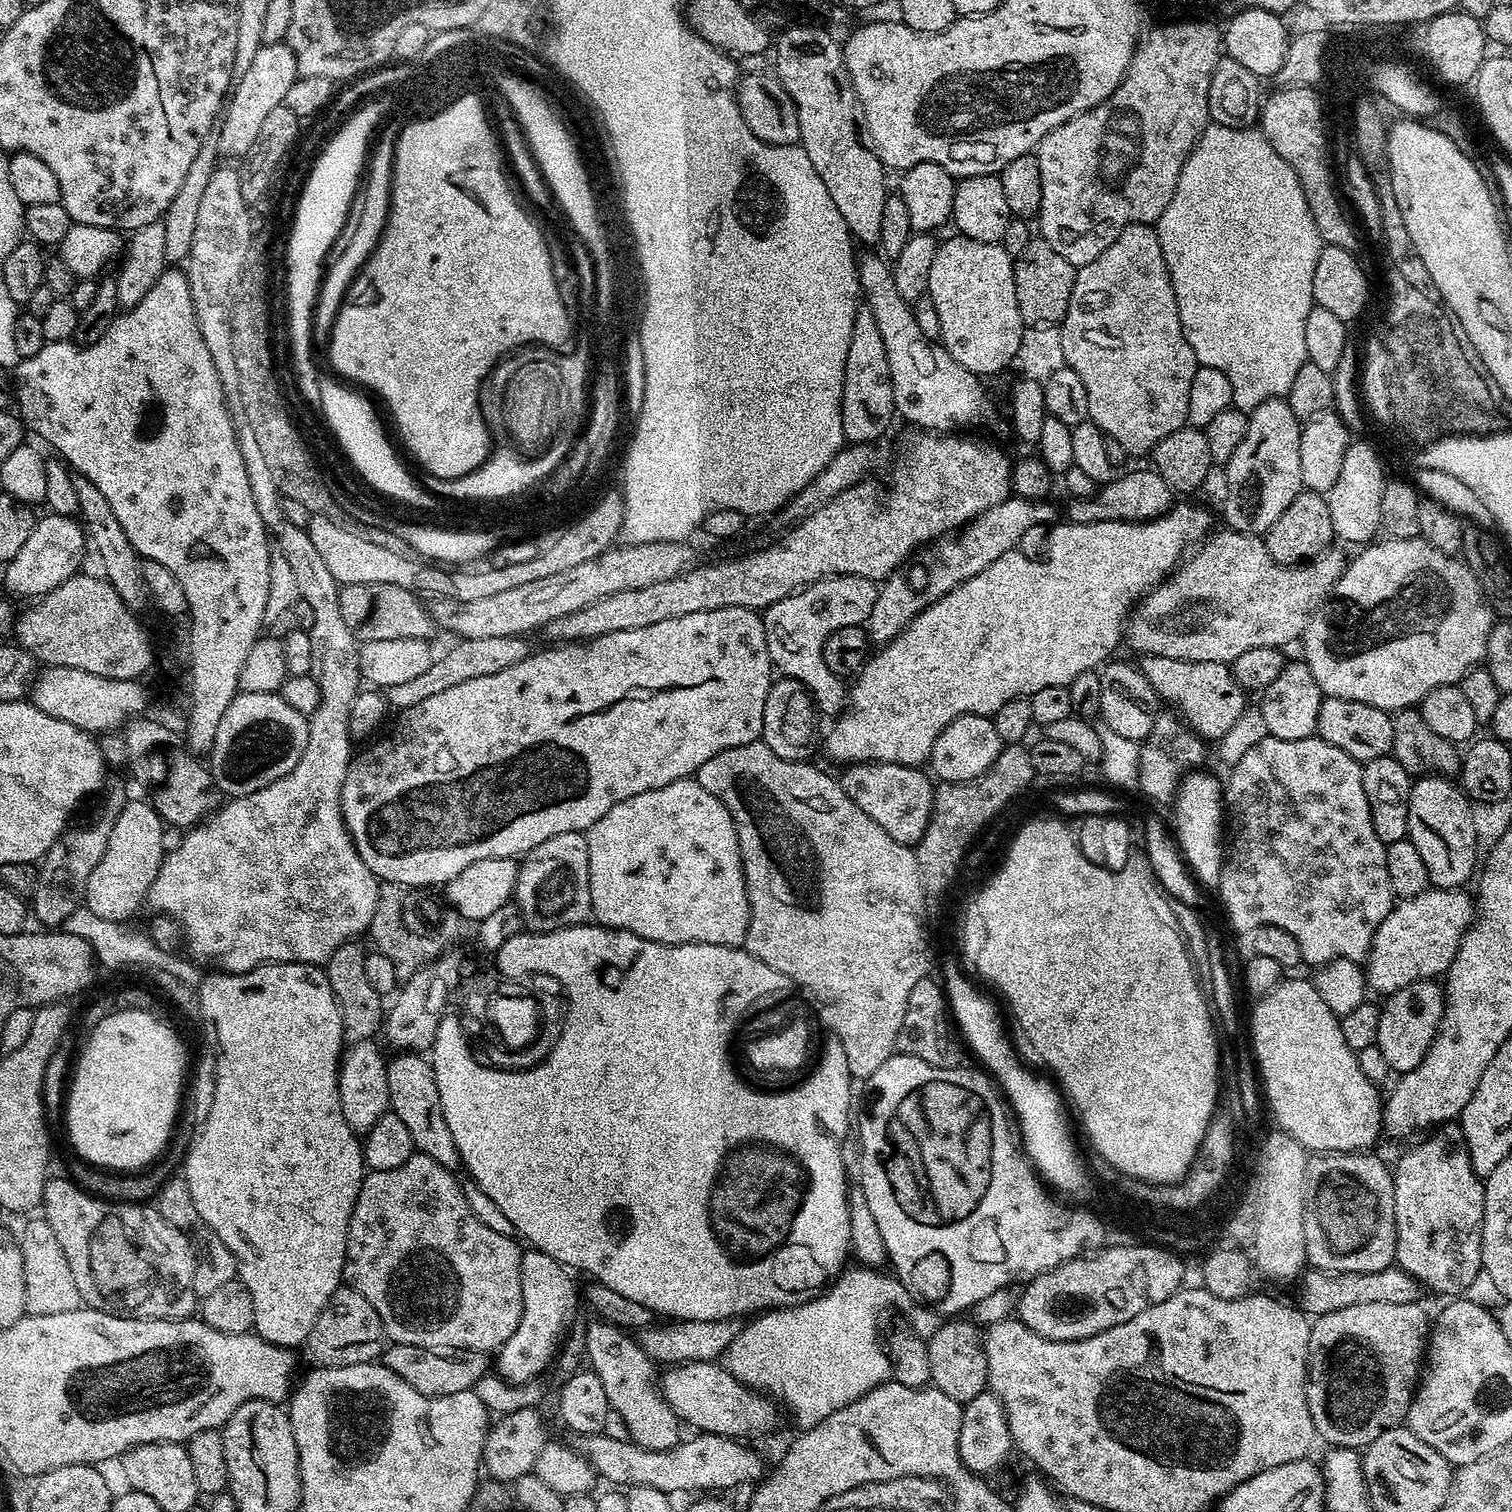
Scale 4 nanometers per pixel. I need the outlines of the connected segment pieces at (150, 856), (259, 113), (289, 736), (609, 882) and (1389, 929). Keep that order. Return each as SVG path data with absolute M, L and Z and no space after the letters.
M129 799L112 823L106 854L94 866L84 887L83 903L99 918L128 922L145 903L154 878L166 855L164 848L166 825L147 799Z
M287 43L261 44L254 59L250 61L250 66L239 73L238 81L227 101L221 121L221 153L229 152L236 158L243 157L250 146L254 146L254 138L258 138L258 133L262 131L264 119L273 112L274 106L284 103L286 90L294 86L296 79L296 58Z
M240 692L230 702L230 706L226 706L226 714L222 714L222 722L218 722L218 734L214 734L210 753L212 783L221 793L224 791L225 797L228 798L254 794L254 790L262 790L270 786L270 782L290 774L290 770L298 766L298 758L302 758L302 750L306 750L307 741L307 719L298 710L294 710L294 706L290 706L283 695L274 692L270 694Z
M694 778L670 782L670 786L662 786L658 790L646 790L646 794L634 794L634 798L626 798L626 802L618 802L594 822L586 833L588 838L588 881L590 882L590 902L592 916L597 925L605 928L623 928L631 935L646 938L653 944L713 944L726 946L729 950L741 947L746 938L746 930L750 924L750 906L748 891L744 881L744 867L738 846L738 834L734 830L734 822L730 818L730 810L718 802L708 790Z
M1429 887L1427 892L1418 894L1409 900L1393 903L1390 914L1378 926L1372 939L1372 945L1366 957L1366 984L1369 989L1383 994L1391 994L1410 986L1419 980L1436 980L1447 973L1458 946L1468 933L1474 919L1474 900L1467 891L1455 888Z

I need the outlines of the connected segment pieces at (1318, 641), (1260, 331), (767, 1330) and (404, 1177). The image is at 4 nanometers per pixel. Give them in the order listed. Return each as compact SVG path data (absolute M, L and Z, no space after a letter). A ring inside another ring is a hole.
M1384 538L1361 547L1356 557L1347 561L1344 572L1332 587L1332 597L1325 600L1308 618L1304 628L1302 645L1304 644L1303 663L1307 664L1310 674L1314 674L1314 682L1318 682L1324 696L1334 698L1350 698L1354 702L1366 702L1366 706L1378 706L1385 710L1399 710L1419 705L1421 700L1438 686L1447 684L1459 685L1463 676L1477 667L1488 655L1488 639L1494 623L1494 613L1484 598L1484 591L1478 586L1478 578L1464 563L1463 559L1442 554L1442 550L1434 550L1425 540L1393 540Z
M1209 123L1182 166L1178 186L1174 186L1174 198L1170 198L1166 210L1162 210L1154 227L1158 242L1162 242L1162 258L1166 258L1170 282L1174 286L1174 298L1178 298L1178 318L1182 318L1182 330L1186 334L1186 342L1190 342L1190 350L1194 350L1197 365L1222 370L1222 374L1230 378L1232 403L1242 412L1249 413L1267 400L1287 397L1298 370L1308 359L1304 333L1306 314L1310 314L1314 306L1314 266L1318 266L1318 254L1322 247L1318 226L1314 226L1314 214L1310 214L1310 206L1306 206L1306 194L1302 194L1302 182L1298 182L1298 174L1294 174L1294 170L1286 166L1282 154L1278 154L1278 150L1270 146L1264 133L1255 127L1231 128Z
M849 1267L823 1294L797 1308L769 1310L749 1319L722 1355L722 1367L731 1376L773 1401L784 1403L804 1430L813 1428L822 1418L842 1410L859 1396L865 1396L892 1375L892 1362L882 1343L882 1332L880 1336L880 1315L887 1308L903 1306L905 1285L895 1275L883 1276L885 1273L880 1270L855 1267Z
M416 1152L395 1170L369 1171L348 1219L344 1259L347 1287L358 1290L382 1318L389 1341L423 1348L469 1348L491 1353L514 1334L522 1318L521 1246L504 1232L483 1224L468 1205L453 1173Z

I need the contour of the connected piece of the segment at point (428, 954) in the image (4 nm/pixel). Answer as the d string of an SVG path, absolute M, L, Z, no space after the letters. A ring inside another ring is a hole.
M381 883L378 904L374 906L374 918L370 937L375 951L386 954L394 966L397 981L408 980L418 970L440 959L466 928L466 922L453 908L440 904L427 891L409 888L406 884Z

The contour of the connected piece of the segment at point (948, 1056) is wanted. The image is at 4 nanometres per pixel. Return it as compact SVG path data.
M932 978L920 980L914 990L910 990L910 999L906 1002L906 1018L902 1018L902 1030L898 1030L896 1052L901 1056L922 1058L930 1066L939 1068L959 1068L962 1040L954 1027L954 1021L948 1007L948 997L941 985Z

